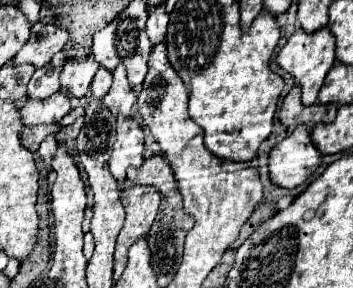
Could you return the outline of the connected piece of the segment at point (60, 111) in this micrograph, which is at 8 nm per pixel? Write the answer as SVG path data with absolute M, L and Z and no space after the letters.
M63 91L53 93L49 99L31 99L27 97L25 105L19 109L21 121L25 127L57 123L69 113L69 97Z

